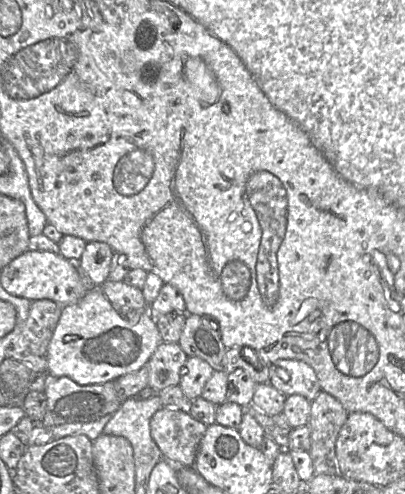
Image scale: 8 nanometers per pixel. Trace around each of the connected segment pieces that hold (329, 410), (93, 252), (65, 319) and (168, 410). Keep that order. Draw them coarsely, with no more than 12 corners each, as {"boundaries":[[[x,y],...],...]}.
{"boundaries":[[[322,389],[311,401],[315,474],[340,474],[336,441],[348,415]],[[86,244],[78,264],[95,287],[108,279],[113,249]],[[100,288],[63,306],[48,373],[80,385],[145,366],[149,310],[129,320]],[[162,407],[152,439],[175,466],[194,466],[207,428],[185,407]]]}

